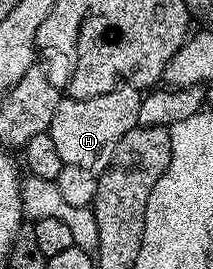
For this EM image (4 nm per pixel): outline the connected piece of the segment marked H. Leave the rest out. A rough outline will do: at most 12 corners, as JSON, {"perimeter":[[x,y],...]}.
{"perimeter":[[140,87],[60,97],[49,133],[63,165],[96,176],[139,125]]}

